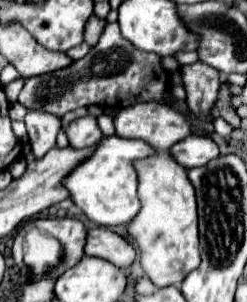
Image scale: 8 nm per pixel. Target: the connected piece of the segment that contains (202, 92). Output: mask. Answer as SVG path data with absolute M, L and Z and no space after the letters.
M200 61L184 65L180 73L182 73L182 85L188 95L186 97L188 109L192 109L196 115L208 115L208 111L214 107L218 99L220 73Z

